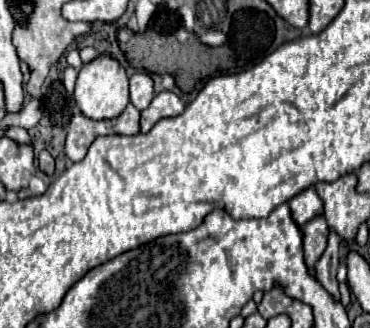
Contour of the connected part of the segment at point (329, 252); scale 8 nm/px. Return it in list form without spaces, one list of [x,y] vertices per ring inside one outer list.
[[[330,230],[328,236],[328,246],[324,250],[324,254],[320,256],[320,260],[314,264],[314,274],[318,278],[318,282],[334,296],[338,298],[338,280],[336,280],[336,268],[338,268],[338,252],[340,252],[340,238],[338,234],[334,234],[334,230]]]

